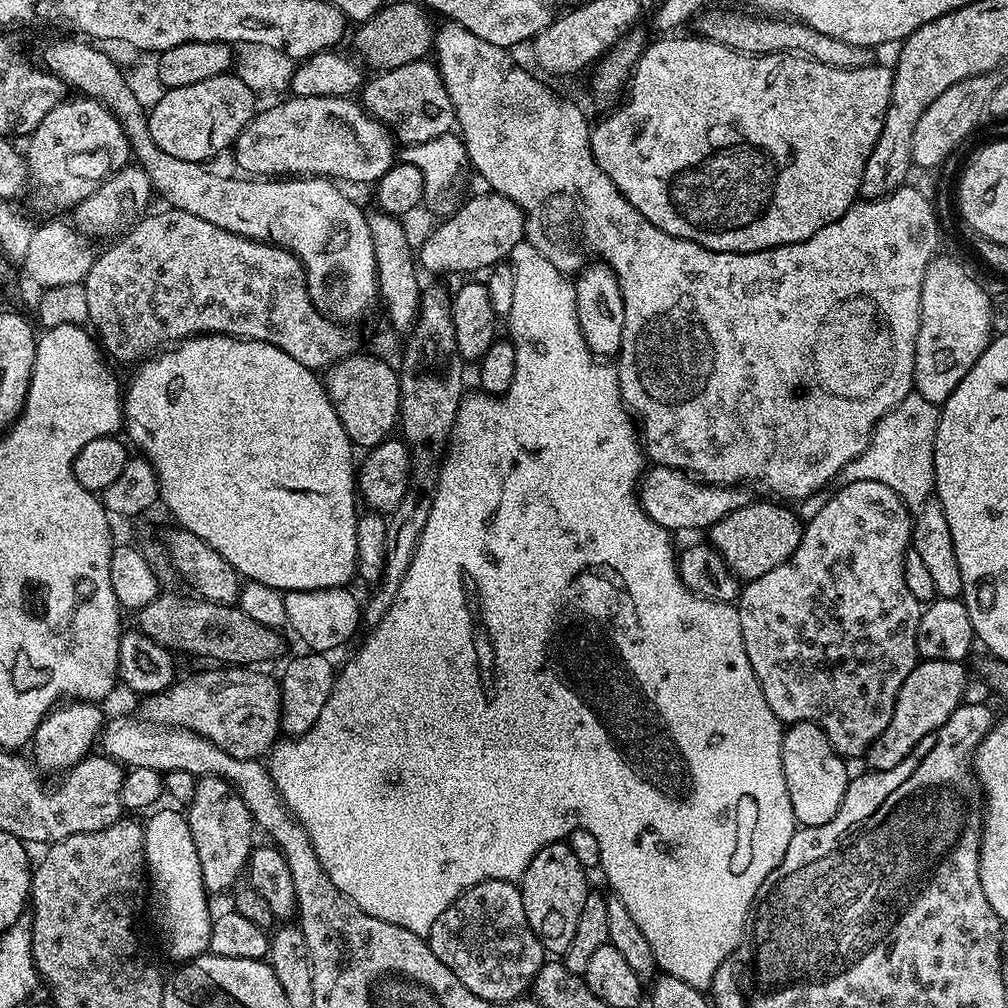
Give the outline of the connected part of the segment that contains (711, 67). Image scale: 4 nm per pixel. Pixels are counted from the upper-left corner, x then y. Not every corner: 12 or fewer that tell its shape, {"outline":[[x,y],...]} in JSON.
{"outline":[[656,38],[592,153],[658,230],[810,239],[891,67]]}

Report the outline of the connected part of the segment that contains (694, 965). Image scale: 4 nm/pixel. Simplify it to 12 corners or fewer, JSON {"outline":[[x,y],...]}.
{"outline":[[514,246],[396,601],[270,771],[423,937],[571,832],[708,990],[798,827]]}

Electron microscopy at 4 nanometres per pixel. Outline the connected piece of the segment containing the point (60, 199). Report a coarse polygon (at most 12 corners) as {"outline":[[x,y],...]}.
{"outline":[[65,98],[26,140],[30,196],[67,213],[130,160],[117,113]]}

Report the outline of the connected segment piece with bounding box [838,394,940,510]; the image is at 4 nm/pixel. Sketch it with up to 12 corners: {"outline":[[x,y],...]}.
{"outline":[[907,396],[839,483],[882,482],[909,509],[934,496],[940,408]]}

